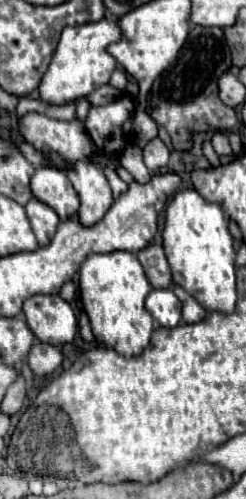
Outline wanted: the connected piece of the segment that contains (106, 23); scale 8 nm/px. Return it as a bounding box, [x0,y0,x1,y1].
[39,19,123,105]

